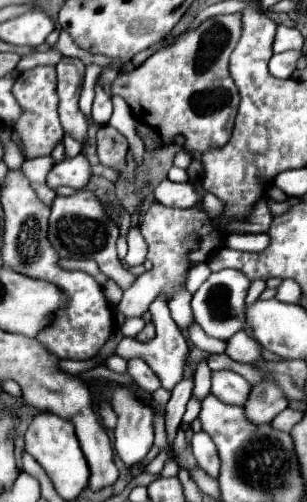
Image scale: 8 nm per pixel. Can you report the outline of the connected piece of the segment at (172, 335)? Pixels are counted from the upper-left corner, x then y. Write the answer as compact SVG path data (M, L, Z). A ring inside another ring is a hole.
M161 293L149 307L151 315L153 315L153 323L155 323L155 329L157 329L157 335L155 339L147 341L147 343L139 343L135 338L124 337L121 343L117 345L115 349L115 355L123 357L123 359L133 359L133 357L141 357L145 359L145 363L155 371L155 375L161 379L161 385L171 391L181 379L183 379L183 367L185 367L185 359L187 359L187 353L189 353L189 347L187 347L187 341L181 333L181 329L175 325L173 317L171 317L171 311L167 307L167 297L165 293Z

